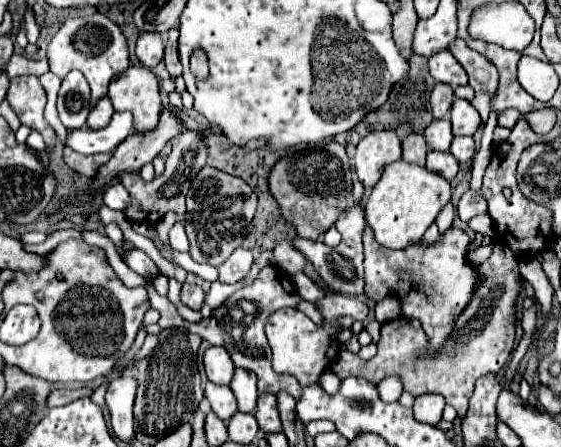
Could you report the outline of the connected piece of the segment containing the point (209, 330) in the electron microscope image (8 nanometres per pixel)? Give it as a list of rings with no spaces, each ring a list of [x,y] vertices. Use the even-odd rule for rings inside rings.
[[[83,232],[83,236],[85,236],[85,242],[95,244],[95,246],[101,246],[101,248],[105,250],[111,268],[115,270],[117,278],[119,278],[125,286],[129,286],[129,288],[143,286],[143,288],[147,289],[151,307],[156,309],[160,314],[157,323],[162,329],[173,329],[175,327],[174,329],[181,328],[191,330],[191,334],[201,336],[201,338],[207,340],[211,346],[223,346],[223,348],[231,354],[231,360],[233,360],[233,364],[235,364],[237,368],[245,368],[245,370],[251,370],[251,372],[257,374],[257,388],[259,392],[277,394],[279,390],[285,390],[285,392],[293,394],[295,398],[299,398],[301,386],[299,386],[297,378],[291,376],[291,374],[279,374],[279,372],[275,372],[275,370],[271,368],[271,348],[269,348],[269,342],[267,342],[265,330],[263,330],[263,328],[265,328],[265,320],[267,320],[273,312],[277,312],[277,310],[281,310],[281,308],[287,308],[287,306],[297,308],[297,304],[303,300],[303,298],[297,294],[297,290],[295,290],[291,278],[289,278],[287,274],[283,274],[283,270],[279,270],[279,266],[269,264],[269,266],[261,268],[261,272],[257,274],[257,278],[255,278],[249,286],[243,286],[243,288],[239,288],[235,294],[231,294],[219,308],[215,308],[215,310],[211,312],[211,316],[209,316],[207,320],[201,320],[201,322],[197,322],[197,324],[190,324],[186,320],[183,320],[176,306],[166,296],[161,296],[157,293],[151,282],[148,282],[143,276],[139,276],[139,274],[135,274],[133,270],[127,268],[127,264],[121,260],[121,256],[117,254],[113,242],[111,242],[107,236],[101,236],[99,232]],[[237,322],[243,324],[243,336],[241,336],[239,342],[231,338],[231,328],[233,328],[233,324],[237,324]]]

